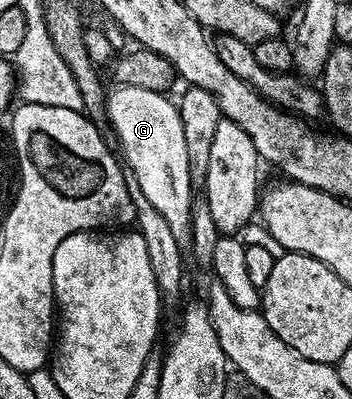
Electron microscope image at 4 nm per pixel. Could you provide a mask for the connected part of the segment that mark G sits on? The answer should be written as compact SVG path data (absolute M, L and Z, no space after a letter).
M124 84L115 87L106 97L106 120L111 130L118 135L118 144L122 147L120 156L129 175L136 178L148 202L160 210L176 242L186 246L190 244L192 205L196 193L190 183L184 122L180 120L177 103L173 99L170 101L170 98L169 95L144 90L140 86Z

